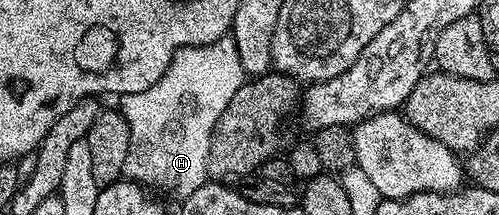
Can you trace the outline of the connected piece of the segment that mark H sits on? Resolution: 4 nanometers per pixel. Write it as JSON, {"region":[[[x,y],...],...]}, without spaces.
{"region":[[[231,36],[219,37],[212,45],[191,45],[179,49],[170,67],[166,67],[166,75],[162,75],[154,87],[146,87],[146,91],[137,93],[125,93],[121,100],[124,102],[118,105],[118,112],[126,119],[130,131],[130,151],[126,151],[123,176],[153,190],[169,189],[177,193],[180,199],[194,195],[194,191],[198,191],[198,187],[210,179],[208,160],[214,127],[218,119],[222,119],[222,111],[226,111],[230,99],[234,99],[238,87],[242,87],[245,80],[244,68],[238,59],[238,47]]]}

